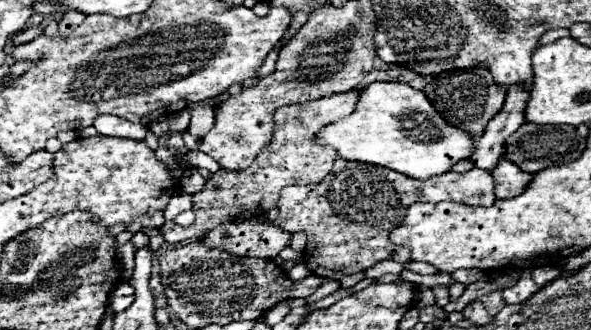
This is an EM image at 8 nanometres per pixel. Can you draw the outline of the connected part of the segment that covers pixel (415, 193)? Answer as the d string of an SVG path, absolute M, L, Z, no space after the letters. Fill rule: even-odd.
M336 159L332 171L318 185L290 185L282 189L278 199L280 215L276 223L290 233L306 231L308 245L304 249L304 263L310 273L322 279L342 279L346 275L366 271L384 259L398 263L410 261L410 251L396 247L388 237L398 225L402 225L408 207L416 201L456 201L490 207L496 201L492 175L490 171L474 167L466 173L448 171L426 181L418 181L384 167L342 163Z

